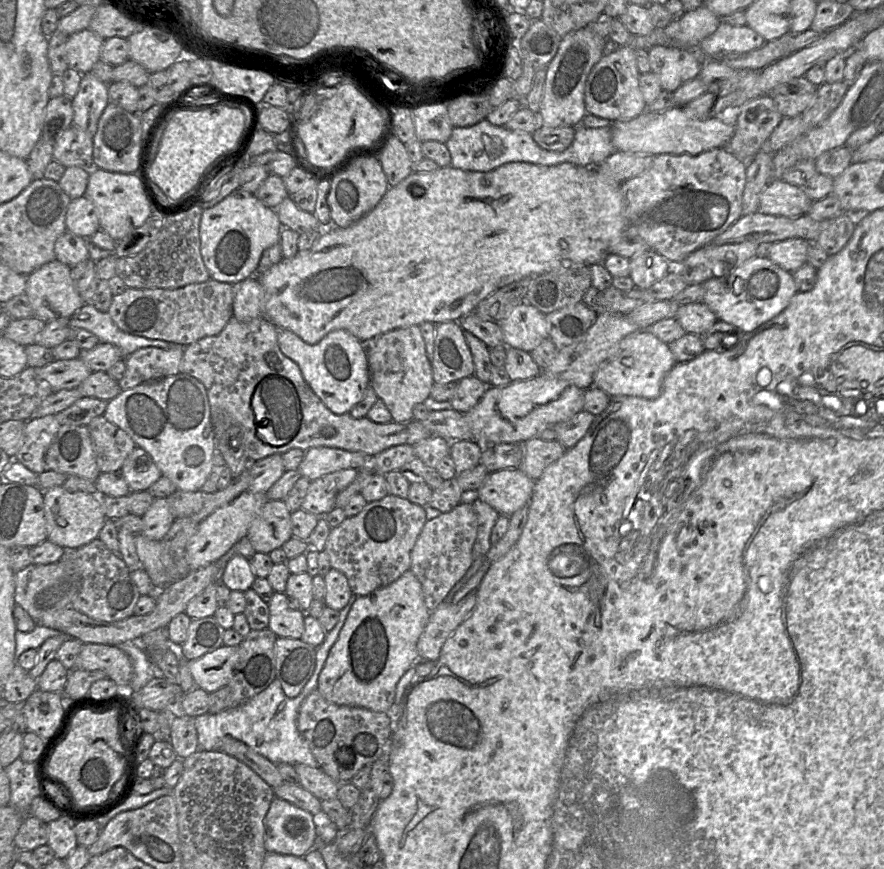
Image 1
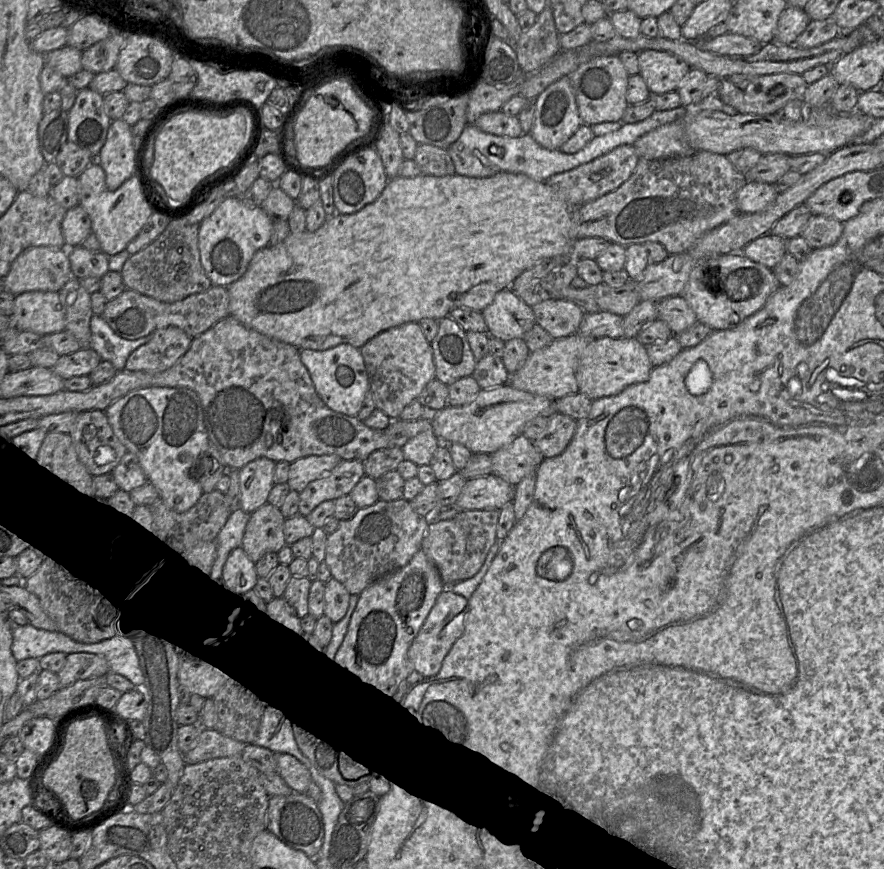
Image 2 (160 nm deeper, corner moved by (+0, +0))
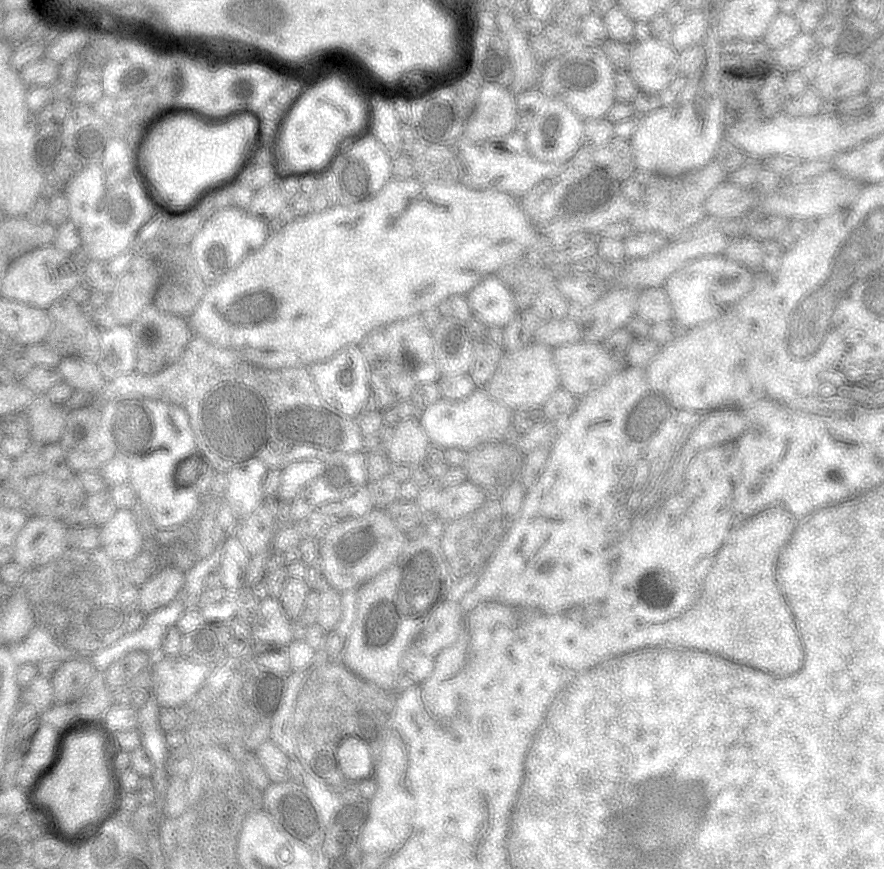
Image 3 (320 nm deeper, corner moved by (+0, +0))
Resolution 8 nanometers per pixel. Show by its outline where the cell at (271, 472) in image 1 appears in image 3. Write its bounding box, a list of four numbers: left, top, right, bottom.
[224,459,268,517]

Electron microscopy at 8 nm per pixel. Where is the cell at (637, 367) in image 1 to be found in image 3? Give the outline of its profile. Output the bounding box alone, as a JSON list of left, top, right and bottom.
[553,341,627,399]

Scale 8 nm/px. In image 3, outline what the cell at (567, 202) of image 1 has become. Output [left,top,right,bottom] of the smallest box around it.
[186,177,536,369]

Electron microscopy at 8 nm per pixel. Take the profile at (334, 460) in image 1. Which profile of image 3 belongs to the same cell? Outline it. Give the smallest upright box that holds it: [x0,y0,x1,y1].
[278,460,324,501]

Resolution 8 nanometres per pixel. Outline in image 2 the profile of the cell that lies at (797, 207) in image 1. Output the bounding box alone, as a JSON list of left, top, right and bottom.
[737,181,778,214]

